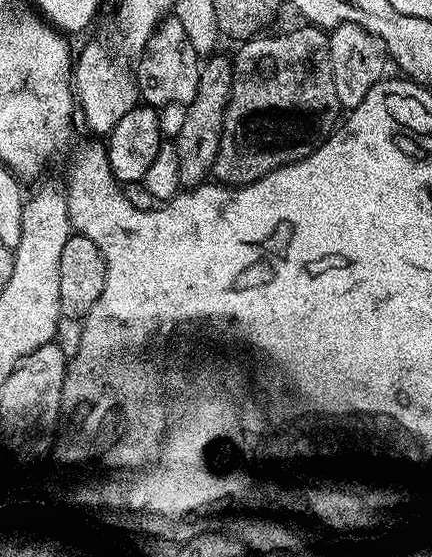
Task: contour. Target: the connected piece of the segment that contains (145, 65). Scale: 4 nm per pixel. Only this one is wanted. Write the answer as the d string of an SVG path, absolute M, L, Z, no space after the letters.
M175 19L161 22L148 39L144 54L135 66L141 98L153 107L161 107L160 105L187 107L194 99L194 91L198 91L201 64L201 58L195 53L182 23Z

